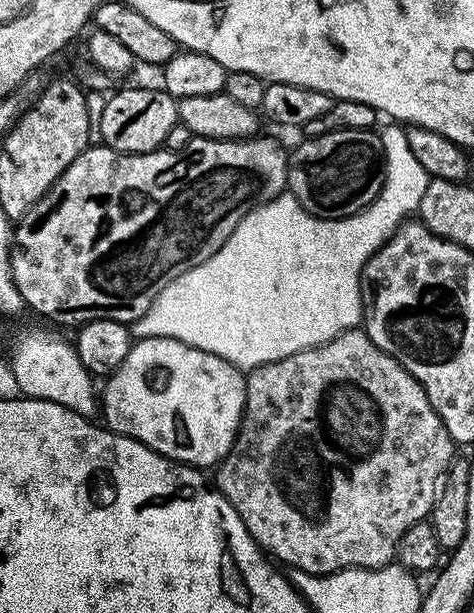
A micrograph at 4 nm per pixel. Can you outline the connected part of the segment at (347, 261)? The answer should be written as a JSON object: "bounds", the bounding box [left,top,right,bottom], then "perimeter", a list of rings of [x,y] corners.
{"bounds":[143,124,430,372],"perimeter":[[[389,124],[386,130],[380,131],[381,143],[383,144],[383,152],[385,153],[385,181],[387,183],[387,198],[389,194],[389,202],[386,200],[378,200],[366,208],[366,210],[358,210],[350,213],[348,216],[318,216],[316,213],[310,212],[302,206],[301,201],[291,192],[284,192],[269,202],[262,204],[249,210],[241,220],[238,226],[234,228],[230,236],[213,255],[205,262],[191,268],[180,274],[175,280],[171,280],[171,284],[167,284],[160,292],[157,293],[157,299],[151,304],[151,308],[147,308],[143,319],[143,326],[146,326],[148,333],[155,338],[174,338],[183,344],[193,346],[197,350],[202,350],[208,354],[219,356],[223,360],[230,362],[232,366],[240,368],[242,371],[248,372],[255,366],[262,366],[268,362],[278,362],[287,356],[297,354],[301,350],[310,350],[312,346],[321,346],[325,342],[331,341],[335,336],[339,336],[345,330],[352,330],[360,327],[363,322],[363,295],[361,292],[361,273],[364,272],[365,266],[369,263],[369,259],[398,233],[397,225],[408,216],[409,213],[416,211],[421,205],[421,197],[423,192],[427,192],[427,184],[430,180],[428,174],[419,160],[415,158],[411,147],[407,144],[407,136],[405,130],[400,125]]]}

